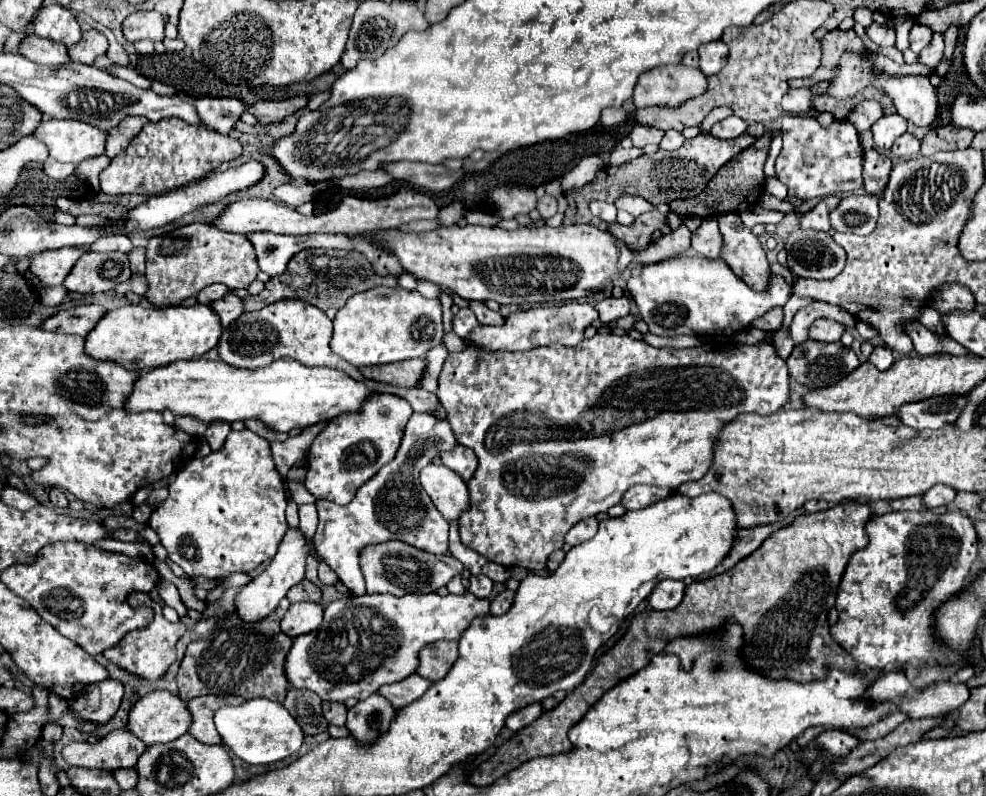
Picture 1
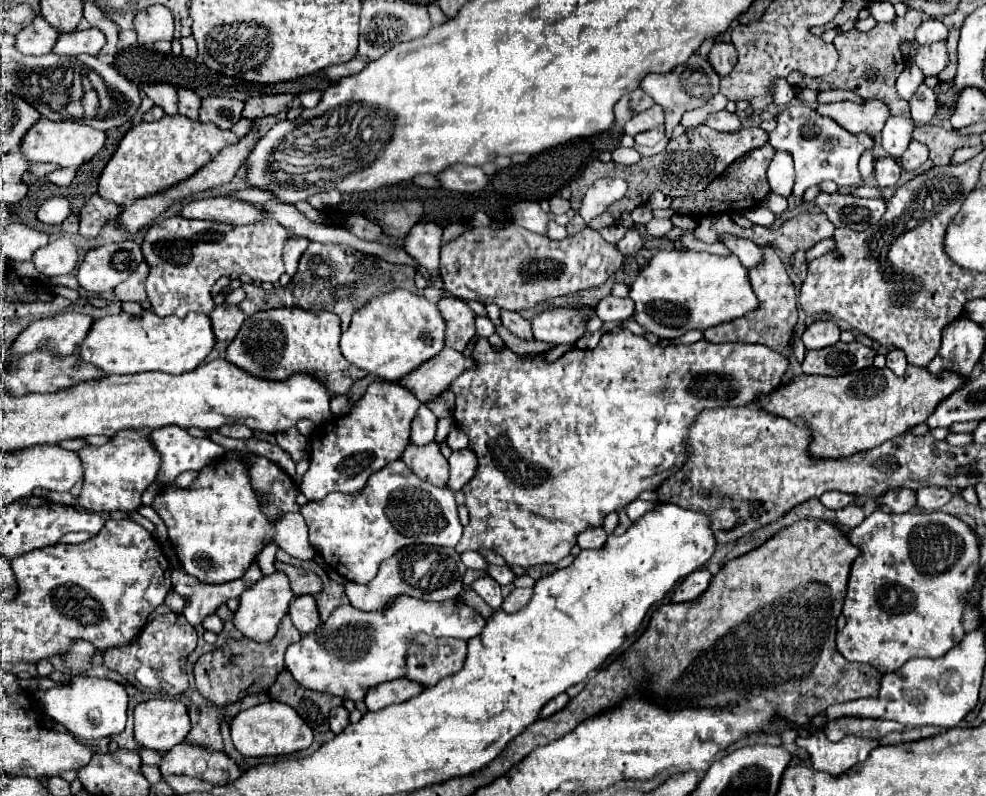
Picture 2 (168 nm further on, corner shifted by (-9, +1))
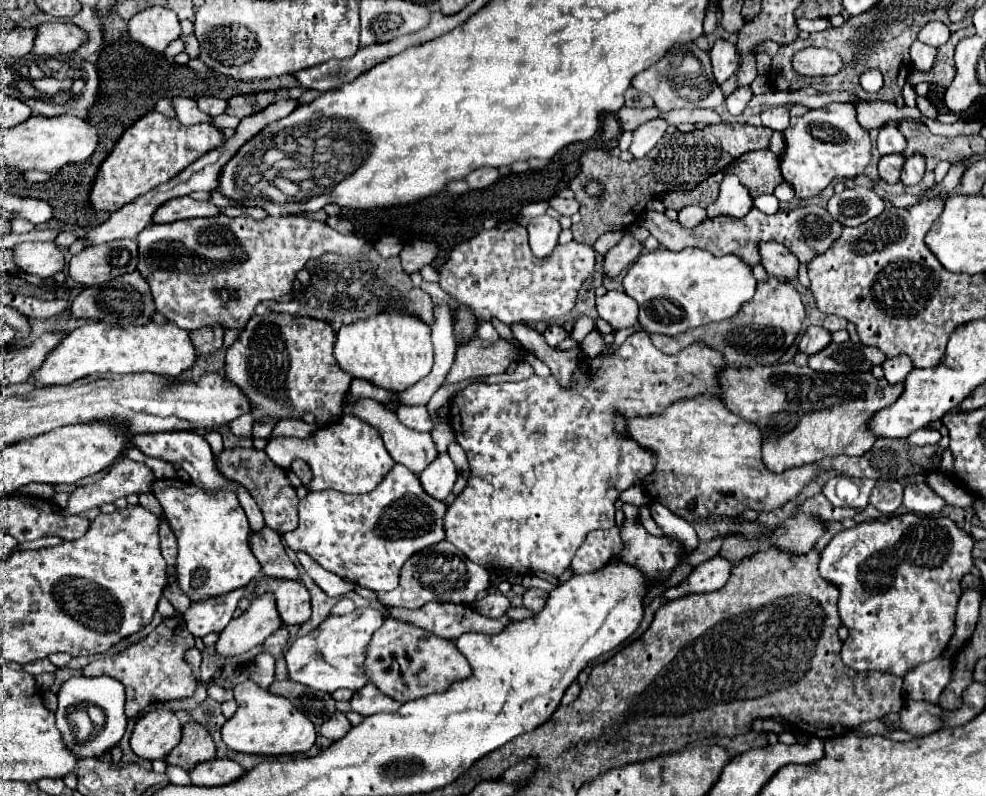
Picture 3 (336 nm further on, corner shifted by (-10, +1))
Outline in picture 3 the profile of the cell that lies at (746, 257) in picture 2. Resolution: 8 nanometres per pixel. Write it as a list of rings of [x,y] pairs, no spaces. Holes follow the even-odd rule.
[[[760,242],[758,244],[760,250],[760,260],[762,266],[766,268],[766,272],[770,276],[784,276],[784,278],[796,278],[798,276],[798,258],[782,244],[778,242]]]

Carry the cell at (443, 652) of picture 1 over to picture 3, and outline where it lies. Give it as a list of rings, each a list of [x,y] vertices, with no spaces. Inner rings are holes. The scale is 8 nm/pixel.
[[[386,620],[384,626],[376,630],[376,636],[372,636],[372,644],[368,648],[366,664],[368,676],[372,676],[370,682],[380,686],[384,694],[400,700],[402,704],[408,700],[426,698],[434,692],[444,692],[448,684],[462,680],[472,672],[468,660],[460,654],[454,642],[440,640],[430,632],[400,624],[398,620]]]

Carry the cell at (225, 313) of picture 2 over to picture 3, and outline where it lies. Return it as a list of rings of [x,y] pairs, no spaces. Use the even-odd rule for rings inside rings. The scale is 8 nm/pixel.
[[[212,324],[212,326],[204,326],[200,330],[190,332],[190,336],[192,336],[192,342],[196,344],[196,350],[200,352],[200,356],[206,356],[206,354],[212,354],[218,348],[222,348],[224,332],[226,332],[224,326]]]

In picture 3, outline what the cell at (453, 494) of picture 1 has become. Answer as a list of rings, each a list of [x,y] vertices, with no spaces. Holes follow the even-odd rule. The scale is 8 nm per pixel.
[[[358,400],[354,406],[344,406],[344,412],[348,412],[348,414],[356,414],[356,416],[360,416],[362,420],[366,420],[368,424],[372,424],[378,432],[380,432],[380,436],[382,436],[382,440],[384,440],[384,446],[386,446],[386,450],[390,452],[390,456],[394,458],[394,462],[398,462],[398,464],[404,464],[408,470],[412,470],[414,474],[420,474],[424,468],[428,468],[428,464],[432,464],[434,462],[434,458],[438,456],[438,450],[436,450],[436,446],[434,446],[434,442],[432,442],[432,436],[430,434],[422,434],[422,432],[416,432],[416,430],[410,430],[410,428],[404,428],[404,424],[400,424],[400,420],[396,420],[396,416],[394,416],[394,412],[388,412],[380,402],[376,402],[376,400]]]

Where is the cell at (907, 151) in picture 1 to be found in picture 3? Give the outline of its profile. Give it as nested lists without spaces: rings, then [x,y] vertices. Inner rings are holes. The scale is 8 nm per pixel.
[[[914,152],[912,156],[906,158],[904,162],[904,168],[902,168],[902,182],[904,184],[918,184],[924,176],[924,170],[926,170],[926,160],[920,152]]]

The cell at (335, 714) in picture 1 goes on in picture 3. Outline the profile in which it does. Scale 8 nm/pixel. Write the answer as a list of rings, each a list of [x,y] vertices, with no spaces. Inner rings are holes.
[[[334,712],[334,716],[322,724],[320,734],[326,736],[328,740],[340,740],[350,728],[352,728],[352,724],[348,722],[346,714],[344,712]]]

